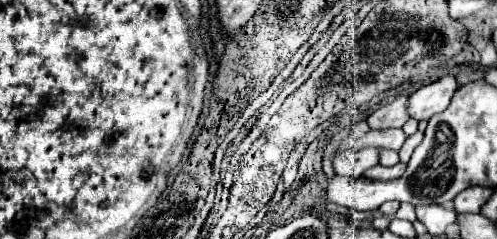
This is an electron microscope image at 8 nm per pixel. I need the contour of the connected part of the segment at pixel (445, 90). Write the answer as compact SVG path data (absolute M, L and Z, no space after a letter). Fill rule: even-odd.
M454 75L440 77L438 81L420 87L410 97L410 103L408 103L410 117L422 121L422 119L430 119L432 115L444 111L450 105L450 101L452 101L454 93L458 91L458 87L460 85L458 85Z

